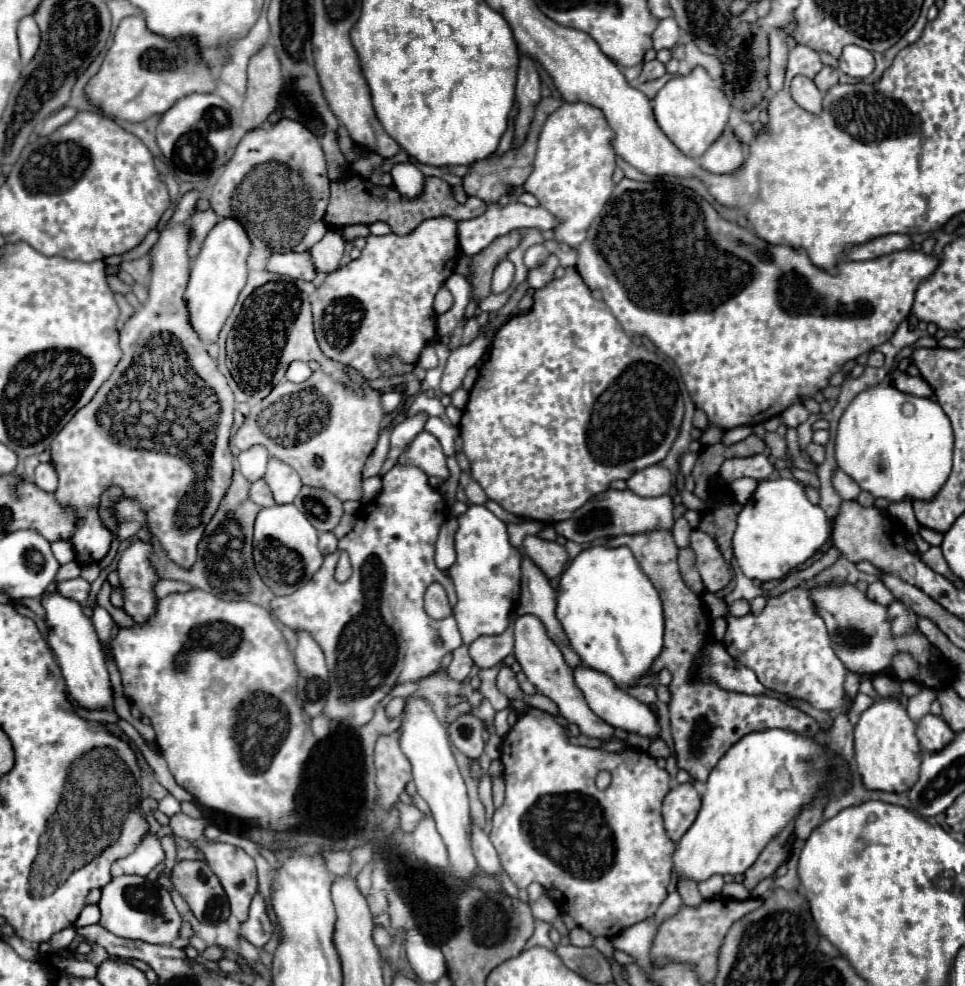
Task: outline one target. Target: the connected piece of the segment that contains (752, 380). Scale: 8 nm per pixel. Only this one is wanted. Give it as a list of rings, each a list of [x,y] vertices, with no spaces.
[[[622,179],[612,191],[612,201],[606,203],[606,207],[596,217],[596,221],[590,225],[590,233],[592,231],[596,237],[596,251],[594,251],[594,243],[588,243],[588,251],[580,251],[576,263],[576,269],[584,279],[584,283],[590,289],[602,291],[604,303],[612,309],[614,317],[620,321],[622,329],[630,337],[646,335],[664,355],[674,359],[694,405],[708,415],[708,421],[712,425],[718,425],[726,431],[740,425],[758,425],[758,415],[760,415],[760,423],[766,423],[770,417],[780,415],[788,405],[800,403],[800,397],[812,397],[814,393],[822,391],[828,385],[828,379],[834,373],[838,373],[844,367],[844,363],[856,359],[866,351],[872,351],[876,345],[886,343],[894,335],[896,327],[910,315],[918,285],[924,279],[928,279],[940,265],[940,259],[936,255],[928,255],[922,251],[896,251],[870,261],[842,261],[838,273],[828,275],[818,267],[814,267],[812,261],[806,257],[806,253],[802,253],[800,249],[792,249],[788,245],[770,245],[762,241],[748,227],[740,227],[738,223],[722,219],[716,213],[716,209],[692,189],[686,191],[686,187],[668,183],[664,179],[656,179],[652,183]]]

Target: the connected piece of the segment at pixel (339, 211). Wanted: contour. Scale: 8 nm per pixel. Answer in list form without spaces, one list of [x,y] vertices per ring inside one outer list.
[[[346,167],[346,177],[344,179],[338,179],[338,181],[332,181],[332,187],[330,187],[332,195],[330,195],[330,205],[326,209],[326,215],[324,215],[324,223],[330,227],[330,229],[340,229],[340,227],[346,227],[346,225],[356,225],[356,223],[364,223],[364,225],[372,225],[376,221],[384,221],[392,227],[392,231],[396,235],[406,235],[410,231],[414,231],[424,219],[430,219],[430,217],[440,217],[440,215],[446,215],[446,217],[452,217],[456,221],[462,221],[462,219],[472,219],[472,217],[478,217],[486,211],[486,203],[478,197],[468,197],[466,203],[458,203],[450,191],[450,185],[438,177],[424,177],[424,189],[418,197],[414,199],[408,199],[408,197],[402,197],[394,185],[390,187],[378,187],[374,185],[370,179],[364,179],[356,173],[350,171],[350,167]]]

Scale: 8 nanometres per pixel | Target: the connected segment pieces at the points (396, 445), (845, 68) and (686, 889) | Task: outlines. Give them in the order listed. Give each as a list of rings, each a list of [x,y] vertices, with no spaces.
[[[416,413],[416,415],[412,415],[412,417],[406,417],[402,423],[398,423],[398,425],[394,427],[394,431],[392,431],[392,441],[390,441],[390,453],[388,453],[388,457],[386,457],[384,465],[382,465],[380,475],[384,475],[388,469],[394,467],[396,457],[398,457],[398,455],[404,451],[404,447],[424,429],[426,421],[428,421],[428,415],[426,415],[426,413]]]
[[[858,45],[844,47],[844,53],[842,53],[838,63],[840,63],[842,73],[846,73],[850,77],[858,77],[858,79],[868,77],[876,67],[872,51],[864,49],[864,47],[858,47]]]
[[[680,879],[678,881],[678,893],[680,893],[684,905],[700,905],[704,901],[704,897],[698,891],[696,881],[690,881],[690,879]]]

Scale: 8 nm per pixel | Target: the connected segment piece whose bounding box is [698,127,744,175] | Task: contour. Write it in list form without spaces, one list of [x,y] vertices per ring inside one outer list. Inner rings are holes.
[[[728,127],[720,135],[720,139],[714,141],[712,147],[708,147],[708,151],[698,157],[698,163],[706,171],[712,171],[718,175],[732,173],[732,171],[736,171],[736,167],[740,167],[740,163],[744,163],[742,143],[736,139],[734,131]]]

